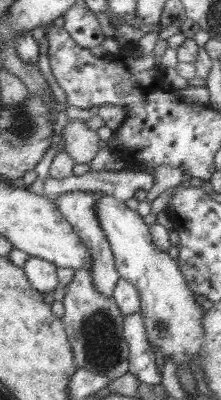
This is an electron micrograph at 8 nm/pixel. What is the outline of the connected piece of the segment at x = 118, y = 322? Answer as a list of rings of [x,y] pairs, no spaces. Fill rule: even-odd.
[[[76,269],[74,278],[64,287],[66,295],[64,301],[63,322],[68,342],[72,346],[75,365],[78,368],[88,369],[92,372],[102,372],[105,377],[110,377],[113,381],[129,371],[129,345],[123,336],[123,324],[125,315],[121,313],[118,304],[113,297],[105,297],[97,291],[92,275],[85,269]]]

